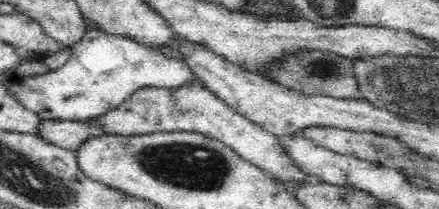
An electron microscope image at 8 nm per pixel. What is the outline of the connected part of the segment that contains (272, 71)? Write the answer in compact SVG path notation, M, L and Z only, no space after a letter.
M300 48L297 52L288 52L272 61L260 64L261 73L282 87L303 93L304 95L331 96L337 99L362 99L359 91L359 77L355 68L362 63L362 57L340 56L330 48Z

